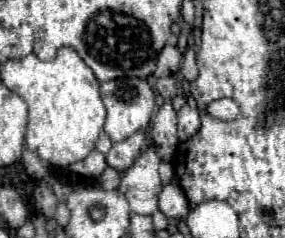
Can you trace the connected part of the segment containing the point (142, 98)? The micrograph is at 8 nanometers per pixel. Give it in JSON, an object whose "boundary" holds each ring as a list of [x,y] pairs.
{"boundary":[[[116,78],[110,82],[102,82],[100,96],[102,96],[102,102],[108,112],[104,132],[110,136],[112,142],[120,142],[120,140],[128,138],[134,132],[148,126],[156,100],[154,100],[154,92],[146,80],[142,80],[142,78]]]}

